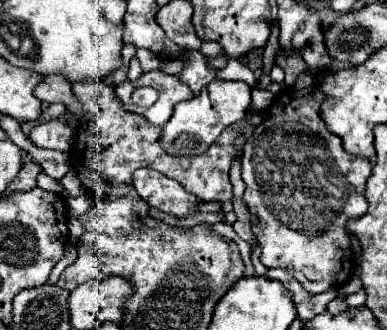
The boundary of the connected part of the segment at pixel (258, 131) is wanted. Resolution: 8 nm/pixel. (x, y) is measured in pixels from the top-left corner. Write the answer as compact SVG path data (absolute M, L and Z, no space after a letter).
M313 85L309 89L303 89L301 93L295 91L295 95L291 97L291 101L281 109L279 115L269 115L261 125L255 127L253 135L247 139L245 147L243 147L243 157L241 157L241 171L243 171L243 181L245 181L245 193L243 193L243 201L251 213L251 229L257 237L257 243L261 247L261 263L265 267L281 267L281 269L287 269L309 293L323 293L331 287L339 287L343 285L351 273L353 273L353 253L351 253L351 245L349 245L349 233L345 231L345 223L349 219L355 219L355 217L361 217L365 211L367 211L367 199L363 195L365 191L365 183L371 175L371 161L369 159L363 159L363 157L355 157L355 155L349 155L343 145L341 145L341 139L333 133L329 133L319 117L319 105L323 103L323 93Z

